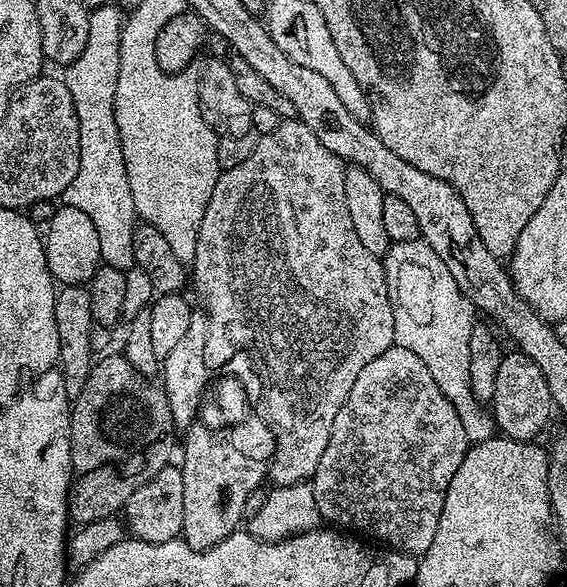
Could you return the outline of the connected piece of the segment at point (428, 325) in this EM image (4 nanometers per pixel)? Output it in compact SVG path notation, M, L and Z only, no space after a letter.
M421 237L392 243L382 261L393 305L395 343L425 361L425 369L429 369L433 381L437 381L437 389L441 389L453 409L457 409L468 444L492 438L497 431L495 420L475 396L469 377L469 333L477 321L476 307L457 289L457 281L453 281L449 269L445 269L445 261L441 261Z

